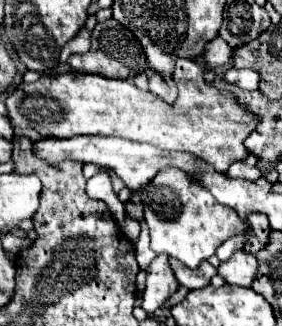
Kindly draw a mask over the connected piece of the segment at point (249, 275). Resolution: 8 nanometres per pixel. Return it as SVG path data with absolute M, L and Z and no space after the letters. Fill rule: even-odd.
M243 251L233 253L233 257L219 265L217 273L225 279L229 285L239 287L251 287L257 275L257 259L253 255L245 255Z

